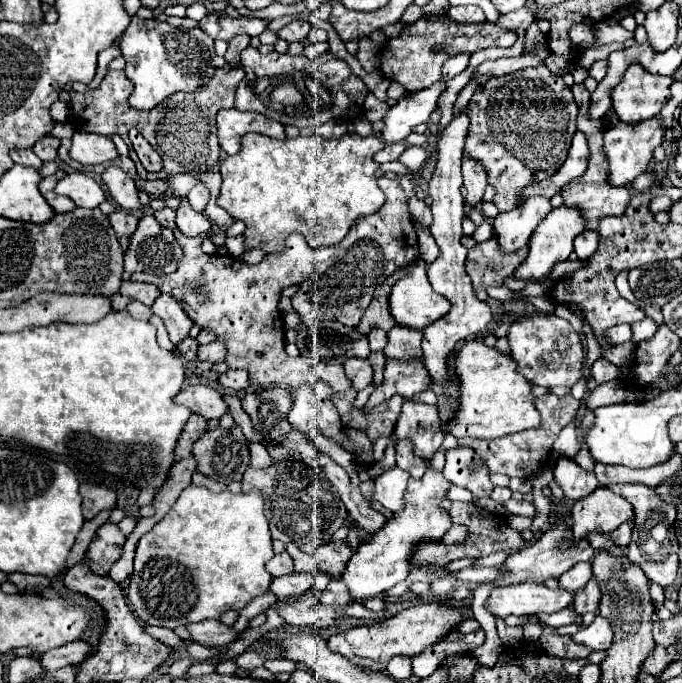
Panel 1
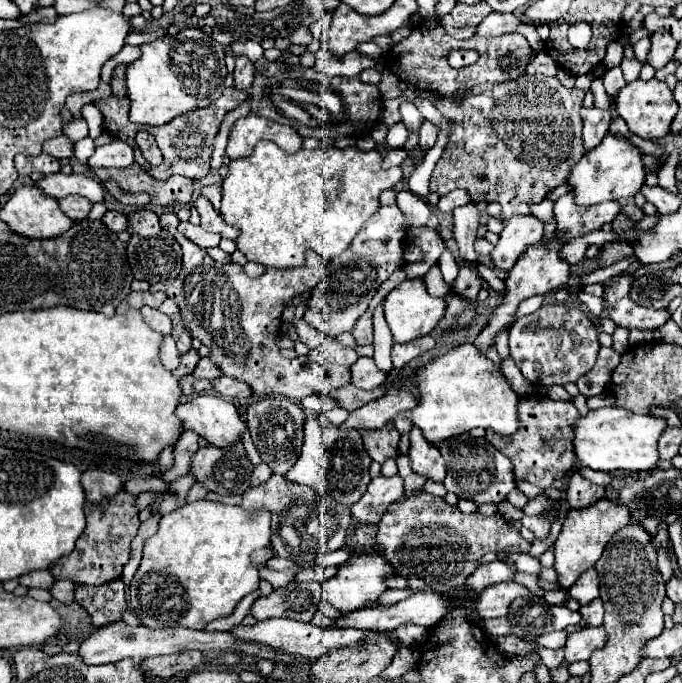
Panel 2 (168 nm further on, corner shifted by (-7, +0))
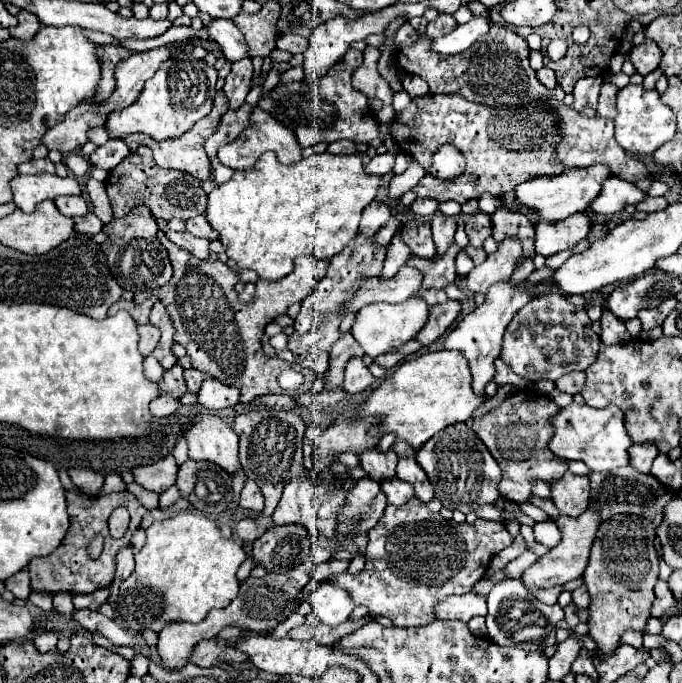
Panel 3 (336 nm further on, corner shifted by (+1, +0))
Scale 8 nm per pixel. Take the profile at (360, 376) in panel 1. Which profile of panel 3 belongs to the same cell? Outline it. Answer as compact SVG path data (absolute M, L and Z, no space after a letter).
M352 357L346 365L346 375L344 375L344 391L346 393L360 393L368 389L374 383L372 373L364 365L360 357Z

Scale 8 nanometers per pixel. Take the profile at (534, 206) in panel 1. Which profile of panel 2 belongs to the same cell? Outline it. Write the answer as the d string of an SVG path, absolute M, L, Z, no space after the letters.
M510 215L502 217L504 229L500 233L500 241L492 251L494 265L500 269L512 269L520 253L526 245L538 243L544 235L546 223L536 215Z

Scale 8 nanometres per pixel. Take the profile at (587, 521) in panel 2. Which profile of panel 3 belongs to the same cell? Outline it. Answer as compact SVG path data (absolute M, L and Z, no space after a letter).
M586 509L580 517L566 517L566 515L562 517L560 515L558 519L552 519L552 521L558 525L558 529L562 533L562 541L524 571L522 583L528 587L530 593L534 593L536 589L550 589L554 585L564 585L572 579L578 579L588 565L594 535L596 535L596 529L600 525L600 517L590 509Z

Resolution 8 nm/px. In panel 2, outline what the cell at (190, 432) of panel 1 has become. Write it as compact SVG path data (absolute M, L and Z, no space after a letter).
M184 431L180 435L180 441L174 447L174 465L164 475L158 475L158 477L170 483L186 475L190 471L190 459L196 453L196 449L198 449L198 435L194 431Z

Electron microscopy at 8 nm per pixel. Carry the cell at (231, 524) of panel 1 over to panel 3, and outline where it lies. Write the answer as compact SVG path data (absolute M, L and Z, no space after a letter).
M178 513L146 529L146 543L136 553L134 573L120 585L116 613L128 631L160 631L168 623L200 623L208 611L224 609L238 595L236 571L246 553L234 539L224 539L214 519L198 513Z

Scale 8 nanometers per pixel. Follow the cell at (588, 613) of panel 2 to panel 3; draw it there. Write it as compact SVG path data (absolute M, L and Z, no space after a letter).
M570 603L568 607L564 607L566 617L558 623L558 627L566 627L566 629L574 629L578 623L586 623L588 621L588 609L580 609L574 603Z

